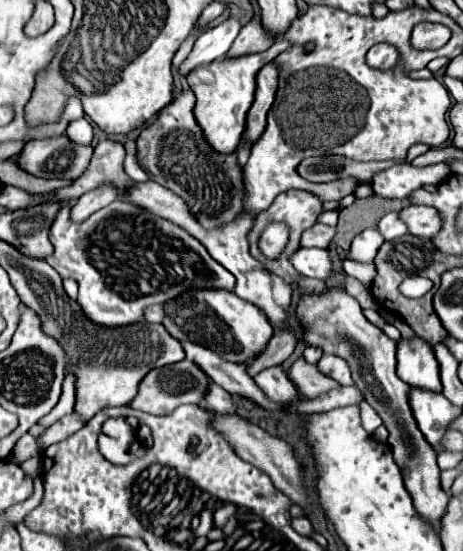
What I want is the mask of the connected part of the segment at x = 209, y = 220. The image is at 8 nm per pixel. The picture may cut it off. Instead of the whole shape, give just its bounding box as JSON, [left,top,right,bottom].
[137,84,243,228]

